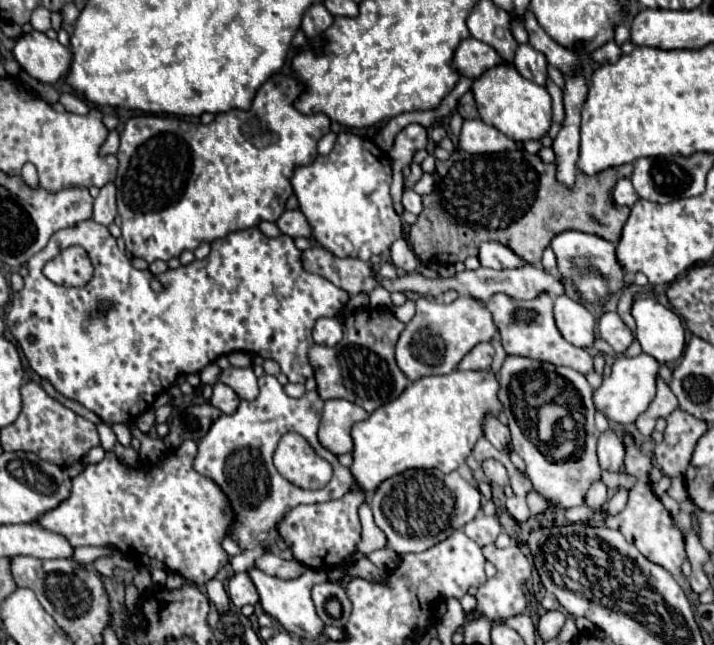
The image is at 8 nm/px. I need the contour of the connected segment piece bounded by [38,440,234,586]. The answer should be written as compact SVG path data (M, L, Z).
M184 440L176 450L168 452L166 458L160 458L156 464L130 468L122 464L114 452L106 452L104 460L98 464L86 466L74 480L70 498L64 500L52 512L40 516L38 524L62 534L68 542L76 546L112 546L120 550L126 558L134 560L136 564L144 564L150 570L162 568L164 572L176 572L186 582L202 586L210 578L218 574L230 560L226 550L222 548L222 538L232 532L234 522L234 508L228 496L220 490L220 486L198 474L192 466L198 454L198 446L194 440Z

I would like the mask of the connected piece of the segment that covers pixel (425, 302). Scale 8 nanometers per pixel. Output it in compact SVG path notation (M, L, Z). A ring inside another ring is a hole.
M460 296L452 304L444 304L428 298L418 298L416 314L398 338L396 362L410 382L420 380L422 376L450 374L476 344L490 342L496 334L498 332L492 324L490 312L478 300L468 300L468 296Z

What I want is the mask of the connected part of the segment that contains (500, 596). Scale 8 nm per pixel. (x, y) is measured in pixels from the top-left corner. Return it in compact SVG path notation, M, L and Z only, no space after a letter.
M488 544L482 548L482 554L488 562L494 564L496 568L496 574L492 578L488 578L480 588L478 588L478 594L475 595L477 605L475 609L466 614L465 617L468 621L475 618L476 614L483 615L491 620L500 620L502 618L509 618L521 614L527 607L527 599L522 590L526 578L530 578L530 572L532 572L532 566L530 562L526 560L526 556L520 552L518 544L512 544L508 548L498 548L496 544Z

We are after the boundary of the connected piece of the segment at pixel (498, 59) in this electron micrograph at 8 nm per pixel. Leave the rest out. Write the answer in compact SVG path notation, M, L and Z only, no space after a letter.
M476 38L464 40L454 54L454 68L460 74L472 76L472 78L482 76L486 70L490 70L492 66L498 66L498 64L506 64L504 58L492 46L480 42Z

